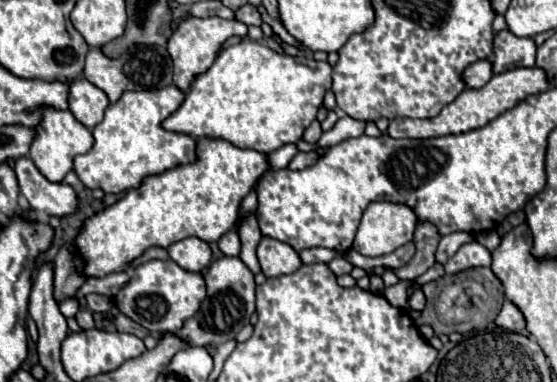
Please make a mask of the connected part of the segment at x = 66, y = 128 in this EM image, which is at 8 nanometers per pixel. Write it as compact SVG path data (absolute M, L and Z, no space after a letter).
M40 108L42 118L40 124L34 126L36 136L30 144L30 158L36 164L36 168L52 182L62 182L66 172L72 170L72 160L78 154L88 152L92 148L92 132L82 126L70 110L56 110L56 108Z

